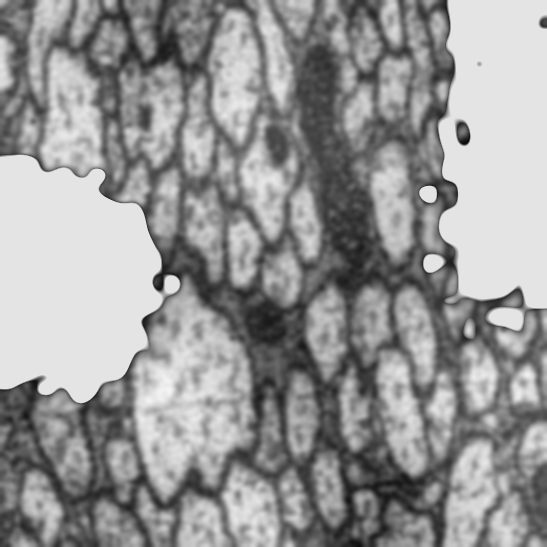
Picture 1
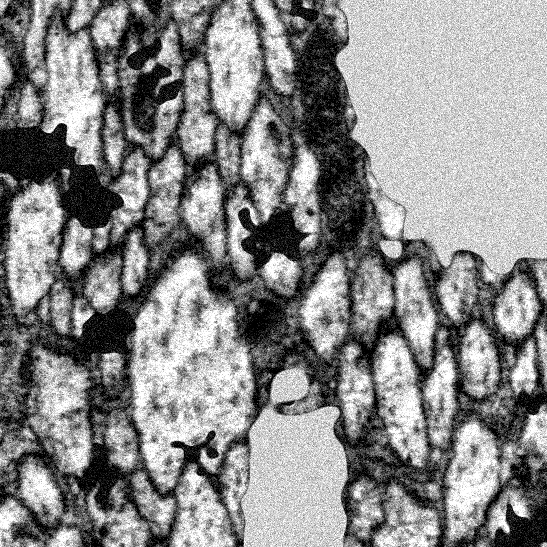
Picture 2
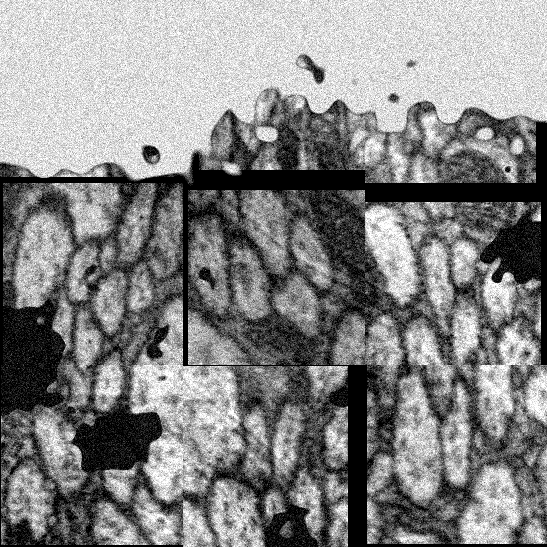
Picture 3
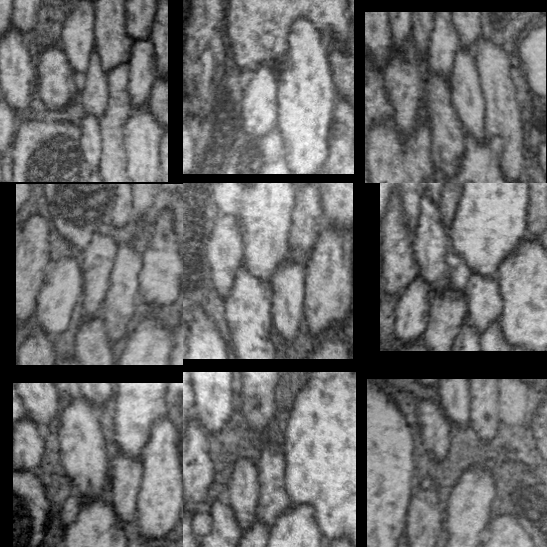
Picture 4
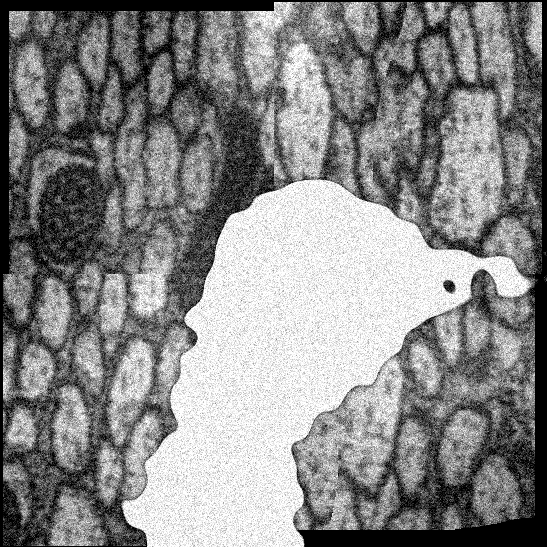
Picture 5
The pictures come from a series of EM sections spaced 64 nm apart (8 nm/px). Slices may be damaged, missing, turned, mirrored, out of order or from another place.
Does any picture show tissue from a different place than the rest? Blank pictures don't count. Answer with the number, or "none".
none

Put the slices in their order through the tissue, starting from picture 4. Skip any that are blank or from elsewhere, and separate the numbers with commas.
4, 5, 3, 1, 2

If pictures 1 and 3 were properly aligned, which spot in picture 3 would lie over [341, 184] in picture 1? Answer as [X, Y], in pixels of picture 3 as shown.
[335, 201]

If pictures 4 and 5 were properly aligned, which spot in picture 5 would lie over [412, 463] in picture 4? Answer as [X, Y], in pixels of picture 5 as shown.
[401, 409]

